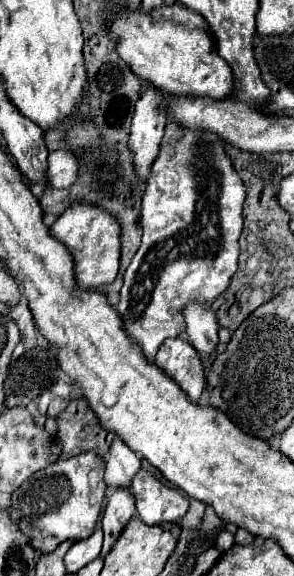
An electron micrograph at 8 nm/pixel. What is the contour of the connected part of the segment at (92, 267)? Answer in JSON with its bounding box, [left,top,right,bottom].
[50,202,120,290]

